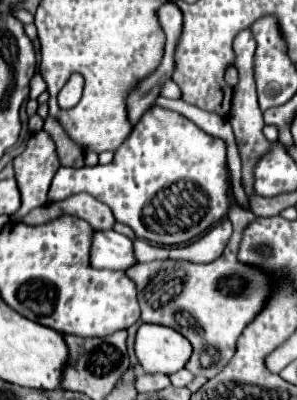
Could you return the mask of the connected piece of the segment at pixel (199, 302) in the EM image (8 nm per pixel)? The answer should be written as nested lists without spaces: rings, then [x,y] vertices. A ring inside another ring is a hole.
[[[233,207],[227,215],[233,223],[233,235],[225,253],[211,263],[189,263],[189,261],[153,261],[137,263],[127,269],[127,275],[135,281],[141,303],[141,319],[145,323],[159,323],[185,335],[193,345],[191,361],[185,365],[193,375],[207,379],[215,377],[231,361],[237,335],[243,333],[247,323],[263,311],[271,299],[277,279],[261,267],[239,263],[237,251],[241,235],[257,215],[251,209]]]

